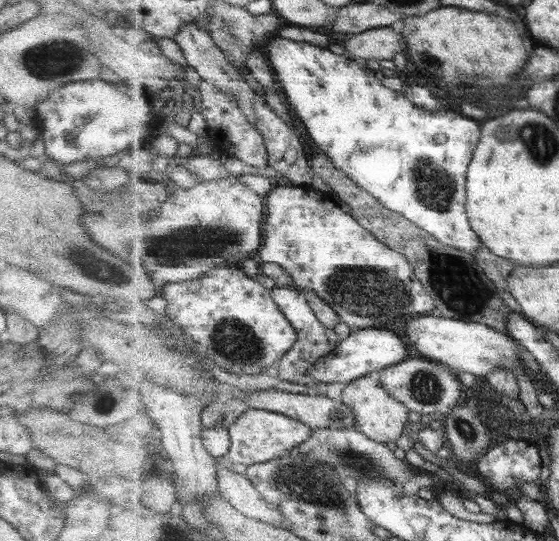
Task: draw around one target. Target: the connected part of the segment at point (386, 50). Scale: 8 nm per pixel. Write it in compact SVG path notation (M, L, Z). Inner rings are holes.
M398 26L366 30L348 36L346 40L343 44L346 49L344 55L360 60L392 60L392 57L398 53L405 54L409 47L404 34L398 30Z

